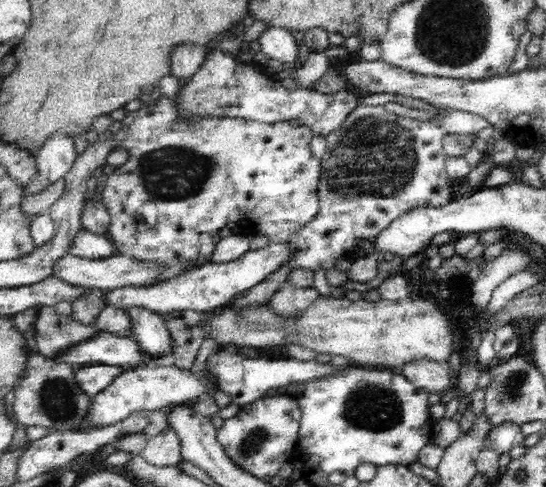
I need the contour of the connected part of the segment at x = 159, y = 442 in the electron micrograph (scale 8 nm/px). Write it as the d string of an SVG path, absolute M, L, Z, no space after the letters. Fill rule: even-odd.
M168 424L168 428L148 440L147 446L139 454L153 466L176 465L182 459L182 446L173 426Z

